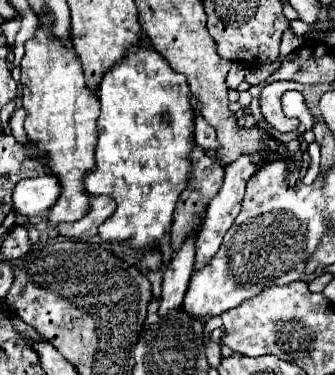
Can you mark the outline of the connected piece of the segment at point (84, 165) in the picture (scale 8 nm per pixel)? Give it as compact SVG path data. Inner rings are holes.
M40 24L38 32L34 38L30 38L26 42L26 54L22 58L22 86L24 86L24 110L26 110L26 134L28 140L38 144L40 152L38 156L48 156L50 162L50 170L54 172L54 176L58 176L60 184L62 184L62 196L58 198L58 204L54 204L50 208L50 222L56 226L58 222L74 222L80 220L80 216L84 216L90 208L88 204L88 196L84 192L84 174L88 170L94 168L94 148L96 148L96 118L100 114L100 104L98 104L98 96L94 96L92 92L88 92L86 88L86 80L82 74L82 66L78 60L78 54L74 52L72 44L62 44L58 42L52 34L50 28L44 28L44 24Z

